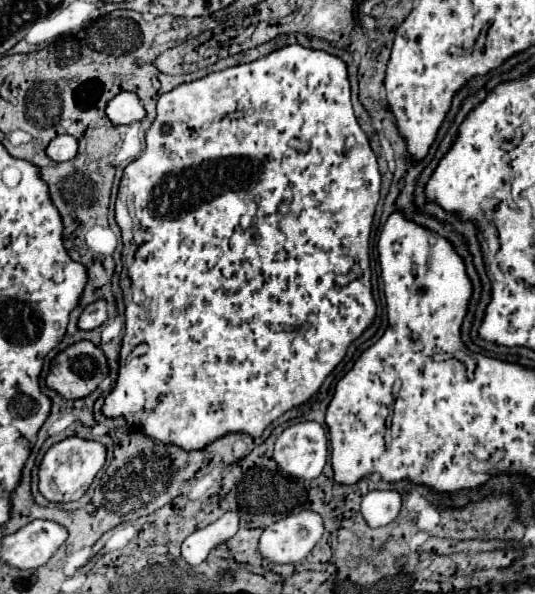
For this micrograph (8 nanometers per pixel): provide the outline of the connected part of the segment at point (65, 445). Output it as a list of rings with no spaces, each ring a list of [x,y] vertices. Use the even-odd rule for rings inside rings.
[[[65,438],[51,446],[39,468],[39,492],[51,502],[73,502],[79,500],[95,480],[97,472],[105,466],[107,448],[95,440],[83,438]]]

